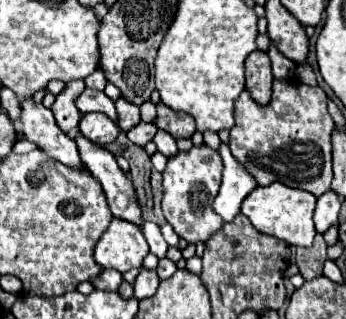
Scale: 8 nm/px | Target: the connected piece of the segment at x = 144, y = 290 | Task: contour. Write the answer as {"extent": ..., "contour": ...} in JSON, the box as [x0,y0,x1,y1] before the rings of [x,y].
{"extent":[134,268,160,300],"contour":[[[140,268],[140,274],[138,274],[136,282],[134,282],[134,296],[138,300],[142,300],[142,298],[148,298],[148,296],[156,294],[158,284],[160,284],[160,278],[158,278],[156,270]]]}

